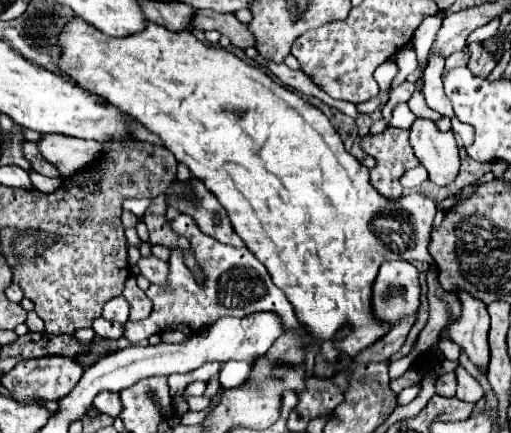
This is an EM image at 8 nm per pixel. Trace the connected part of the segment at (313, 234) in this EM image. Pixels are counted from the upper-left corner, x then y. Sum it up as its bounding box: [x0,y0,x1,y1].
[55,17,437,355]

